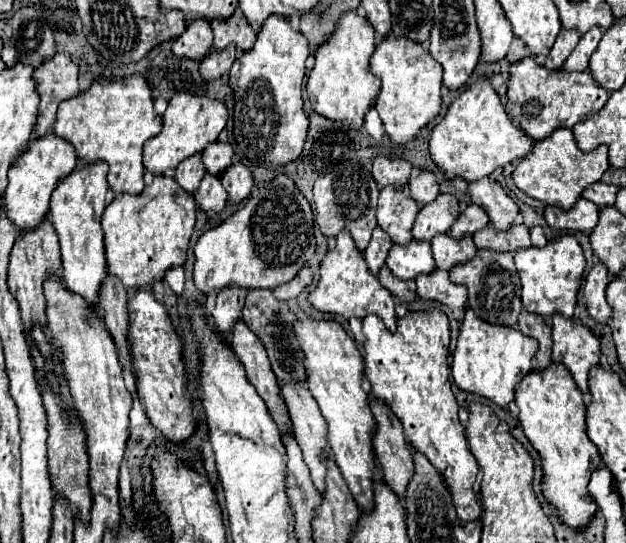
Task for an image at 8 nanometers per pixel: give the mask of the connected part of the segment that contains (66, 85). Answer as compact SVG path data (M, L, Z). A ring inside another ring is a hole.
M56 53L54 59L46 59L46 63L34 71L34 79L40 95L36 137L42 137L52 131L56 123L58 103L80 93L78 65L68 53Z

